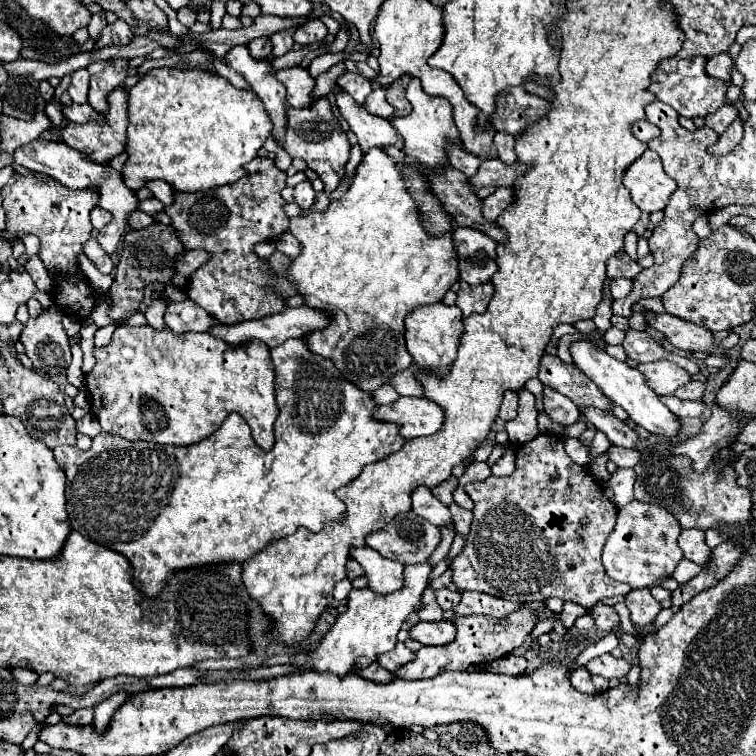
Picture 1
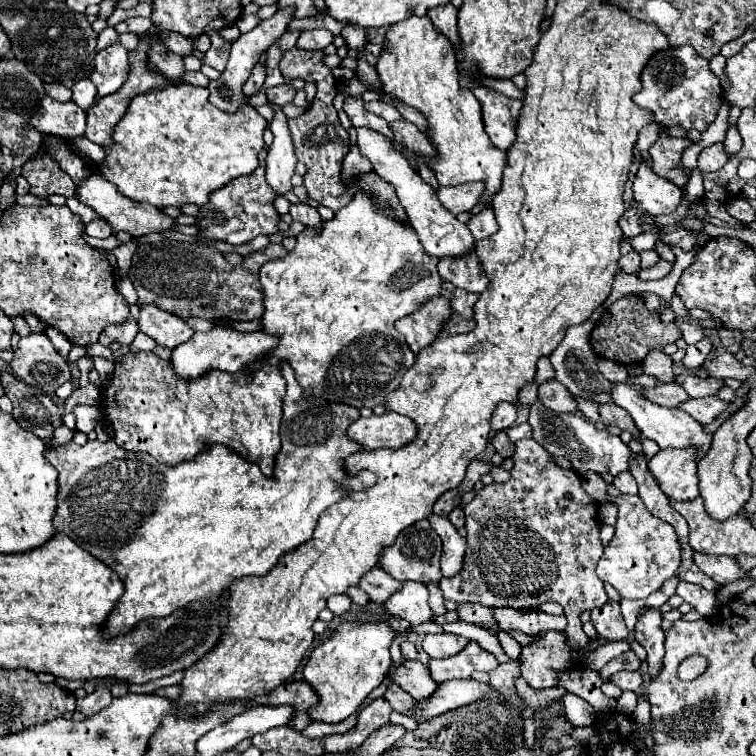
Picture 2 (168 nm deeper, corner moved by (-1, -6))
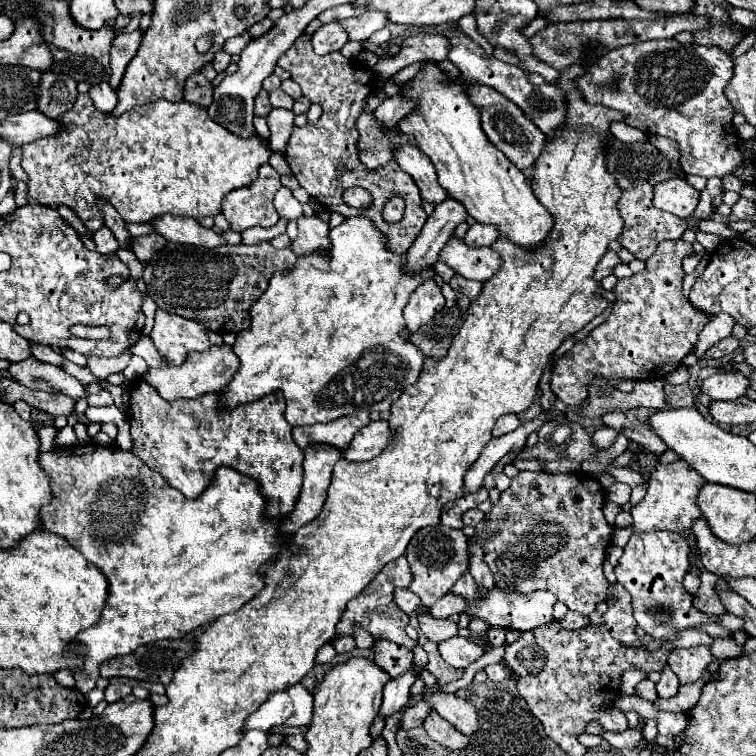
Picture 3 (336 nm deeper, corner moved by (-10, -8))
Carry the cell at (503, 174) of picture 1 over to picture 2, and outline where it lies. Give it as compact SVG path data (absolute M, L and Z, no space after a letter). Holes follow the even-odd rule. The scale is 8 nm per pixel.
M482 181L480 183L462 183L456 187L438 187L438 199L450 213L458 215L462 211L470 211L478 203L482 189L486 189Z

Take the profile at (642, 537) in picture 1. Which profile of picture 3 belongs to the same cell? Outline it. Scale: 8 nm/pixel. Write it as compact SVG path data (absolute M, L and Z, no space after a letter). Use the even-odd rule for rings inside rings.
M655 531L631 535L625 545L625 553L615 567L617 581L631 593L633 597L633 615L637 627L641 627L647 635L655 639L673 641L679 631L693 629L707 623L719 623L715 615L705 615L693 605L693 595L689 595L683 587L683 577L689 571L689 545L687 541L671 531Z

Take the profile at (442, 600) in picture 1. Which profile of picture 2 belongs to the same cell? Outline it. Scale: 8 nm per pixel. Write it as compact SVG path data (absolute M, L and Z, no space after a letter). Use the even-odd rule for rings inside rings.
M462 603L462 605L458 605L456 611L458 611L458 617L460 617L462 621L466 621L466 623L474 623L474 625L484 623L486 627L498 631L498 627L494 625L492 615L490 615L492 611L490 611L490 609L484 609L482 605L476 605L476 603Z

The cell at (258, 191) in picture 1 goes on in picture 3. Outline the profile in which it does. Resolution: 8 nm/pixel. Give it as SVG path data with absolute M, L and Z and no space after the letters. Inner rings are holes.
M263 163L259 167L259 177L243 189L235 189L223 199L223 215L231 223L233 231L245 231L249 227L273 227L279 215L273 207L273 195L281 187L279 173Z

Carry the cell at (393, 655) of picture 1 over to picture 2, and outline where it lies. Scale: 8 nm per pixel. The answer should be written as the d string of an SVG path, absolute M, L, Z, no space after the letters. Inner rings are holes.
M404 661L400 667L392 665L388 675L396 685L400 685L404 691L408 691L416 701L430 697L434 693L434 687L438 687L430 679L428 667L420 661Z

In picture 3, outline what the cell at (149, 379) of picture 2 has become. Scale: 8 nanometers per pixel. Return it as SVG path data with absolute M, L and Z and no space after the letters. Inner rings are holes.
M143 381L133 383L133 389L129 391L129 395L131 395L129 423L131 423L133 443L135 443L133 455L143 459L151 469L159 471L171 483L171 487L179 489L185 497L197 499L213 481L215 471L219 467L233 467L241 475L253 477L259 483L259 491L267 499L265 517L277 519L293 511L295 501L301 493L301 485L303 485L303 469L301 469L303 451L293 441L293 435L291 435L293 427L283 417L285 403L281 393L265 395L263 399L255 403L245 403L235 409L221 409L215 393L201 395L199 399L181 399L175 403L165 403L155 393L155 389Z

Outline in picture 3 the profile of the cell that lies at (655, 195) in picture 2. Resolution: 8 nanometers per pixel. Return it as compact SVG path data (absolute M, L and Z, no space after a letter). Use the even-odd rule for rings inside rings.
M677 177L677 179L669 179L665 183L659 183L655 187L653 205L661 211L687 219L695 211L697 203L699 203L699 195L701 193L697 189L693 189L685 179Z

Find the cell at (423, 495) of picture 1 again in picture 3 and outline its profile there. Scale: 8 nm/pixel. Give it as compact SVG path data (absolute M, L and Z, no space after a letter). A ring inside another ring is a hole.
M465 573L453 587L451 587L453 595L459 595L467 601L465 607L465 615L481 619L485 623L489 623L489 627L503 627L503 629L515 629L515 631L529 631L533 627L539 627L543 623L553 621L553 605L557 603L555 595L551 595L551 591L533 591L533 593L517 593L517 591L505 591L505 589L489 589L487 593L481 593L477 589L475 579Z

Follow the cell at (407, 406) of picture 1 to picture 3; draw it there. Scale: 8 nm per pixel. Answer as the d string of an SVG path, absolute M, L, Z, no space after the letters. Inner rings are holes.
M379 419L379 421L371 421L367 427L363 427L353 441L347 447L347 453L343 453L343 457L347 461L371 461L373 457L377 457L391 441L391 429L389 423Z

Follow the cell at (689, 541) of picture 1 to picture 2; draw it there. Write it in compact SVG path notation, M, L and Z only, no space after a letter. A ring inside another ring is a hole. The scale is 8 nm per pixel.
M694 551L694 563L710 579L714 579L716 583L724 583L724 585L746 575L746 571L742 571L738 567L736 559L734 557L726 557L726 555L706 555L706 553Z

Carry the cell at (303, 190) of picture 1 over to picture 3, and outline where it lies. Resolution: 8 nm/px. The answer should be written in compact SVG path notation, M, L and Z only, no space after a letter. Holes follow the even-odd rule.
M317 215L313 217L299 217L299 235L291 243L291 249L297 257L311 255L315 251L329 251L331 241L329 241L329 225L321 221Z

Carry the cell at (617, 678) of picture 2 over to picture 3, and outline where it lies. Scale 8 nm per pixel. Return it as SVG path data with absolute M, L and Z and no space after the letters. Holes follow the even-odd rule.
M643 679L641 683L637 683L637 695L647 699L647 701L655 701L657 699L657 689L655 689L655 683L649 681L649 679Z

